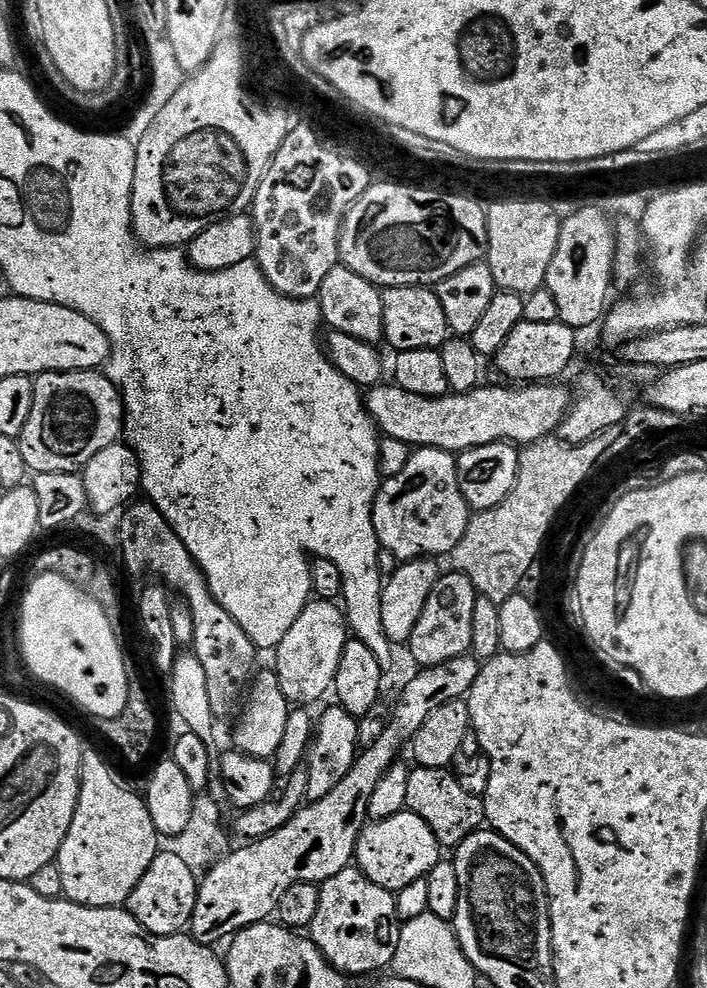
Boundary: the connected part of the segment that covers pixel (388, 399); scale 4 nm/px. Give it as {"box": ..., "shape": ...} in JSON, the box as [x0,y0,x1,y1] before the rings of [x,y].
{"box":[366,382,570,454],"shape":[[[381,382],[375,388],[367,389],[366,403],[372,420],[384,436],[398,438],[398,442],[406,442],[416,448],[437,448],[459,454],[478,446],[501,442],[517,446],[533,444],[536,440],[553,435],[570,407],[570,395],[558,385],[556,382],[537,382],[523,386],[504,386],[508,388],[481,386],[469,392],[452,392],[438,398],[426,398],[422,394],[410,394],[410,390],[402,390],[395,382]]]}

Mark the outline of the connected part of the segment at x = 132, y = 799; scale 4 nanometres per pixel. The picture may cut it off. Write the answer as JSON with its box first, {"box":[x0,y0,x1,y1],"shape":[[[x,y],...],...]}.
{"box":[60,751,158,908],"shape":[[[85,751],[80,765],[80,797],[70,830],[60,847],[63,899],[91,908],[123,905],[154,862],[158,833],[145,797],[131,792],[96,752]]]}

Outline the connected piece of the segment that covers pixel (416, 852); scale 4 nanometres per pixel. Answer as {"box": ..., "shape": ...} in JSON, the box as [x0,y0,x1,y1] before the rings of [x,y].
{"box":[354,810,442,894],"shape":[[[405,810],[385,820],[365,824],[358,838],[354,864],[366,878],[370,878],[370,882],[395,894],[410,886],[410,882],[418,882],[428,876],[440,859],[442,845],[438,838],[434,838],[434,830],[430,830],[418,814]]]}

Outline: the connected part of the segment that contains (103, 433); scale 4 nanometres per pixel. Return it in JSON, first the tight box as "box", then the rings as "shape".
{"box":[18,371,124,473],"shape":[[[103,371],[41,372],[34,380],[34,406],[18,438],[29,473],[79,473],[106,446],[124,435],[124,399]]]}

